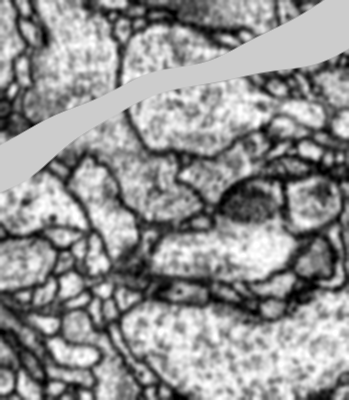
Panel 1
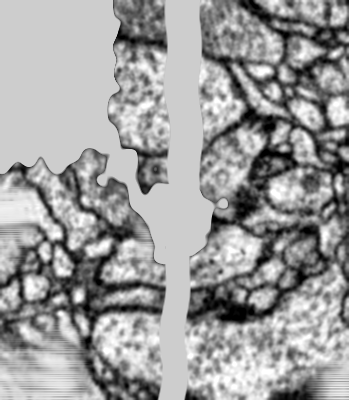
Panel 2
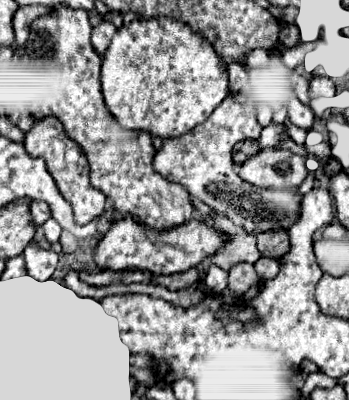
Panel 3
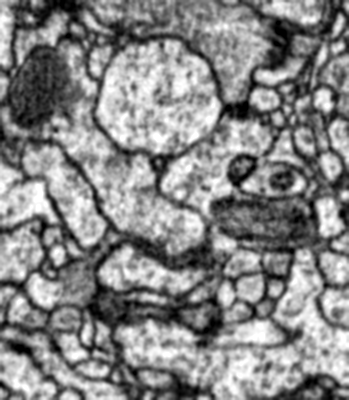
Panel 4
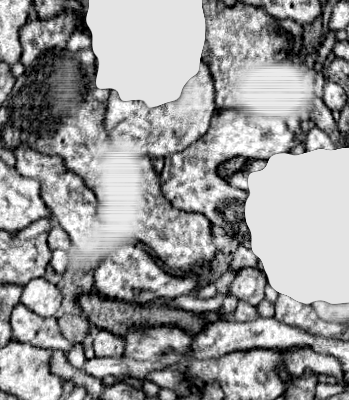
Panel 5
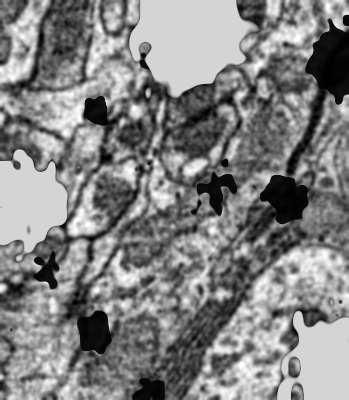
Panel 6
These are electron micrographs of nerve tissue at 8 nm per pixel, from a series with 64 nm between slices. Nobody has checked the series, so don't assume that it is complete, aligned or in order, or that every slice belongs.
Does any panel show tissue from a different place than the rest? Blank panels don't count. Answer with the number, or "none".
6

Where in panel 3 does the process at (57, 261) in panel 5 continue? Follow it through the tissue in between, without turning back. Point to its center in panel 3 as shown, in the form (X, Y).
(53, 230)

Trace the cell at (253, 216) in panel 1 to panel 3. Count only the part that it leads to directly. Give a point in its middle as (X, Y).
(127, 245)

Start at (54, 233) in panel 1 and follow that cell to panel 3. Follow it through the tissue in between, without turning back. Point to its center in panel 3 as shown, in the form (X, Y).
(41, 212)

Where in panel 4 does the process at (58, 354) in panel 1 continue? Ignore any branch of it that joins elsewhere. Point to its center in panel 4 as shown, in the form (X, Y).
(96, 370)

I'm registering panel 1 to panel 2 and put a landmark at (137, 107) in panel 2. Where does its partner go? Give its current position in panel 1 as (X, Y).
(185, 108)

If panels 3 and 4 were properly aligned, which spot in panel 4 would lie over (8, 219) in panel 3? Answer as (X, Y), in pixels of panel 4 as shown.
(14, 246)

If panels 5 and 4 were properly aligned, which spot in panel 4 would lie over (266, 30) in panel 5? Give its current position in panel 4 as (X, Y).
(267, 30)

